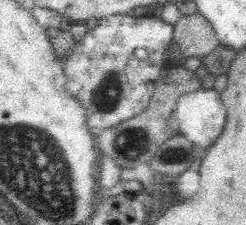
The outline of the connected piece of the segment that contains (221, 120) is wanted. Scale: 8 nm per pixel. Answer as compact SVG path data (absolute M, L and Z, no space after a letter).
M201 88L180 96L174 113L181 134L203 150L215 143L227 121L221 94L214 89Z

